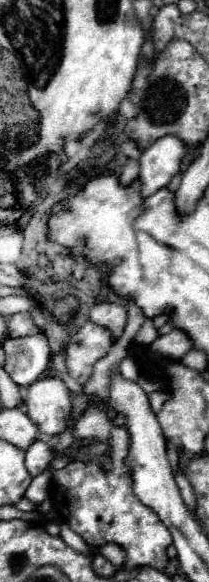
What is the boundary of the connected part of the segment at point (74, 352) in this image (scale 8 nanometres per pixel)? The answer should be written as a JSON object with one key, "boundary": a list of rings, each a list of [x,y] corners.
{"boundary":[[[88,320],[66,344],[66,366],[70,376],[78,384],[86,384],[92,376],[94,364],[110,352],[112,344],[112,332]]]}

